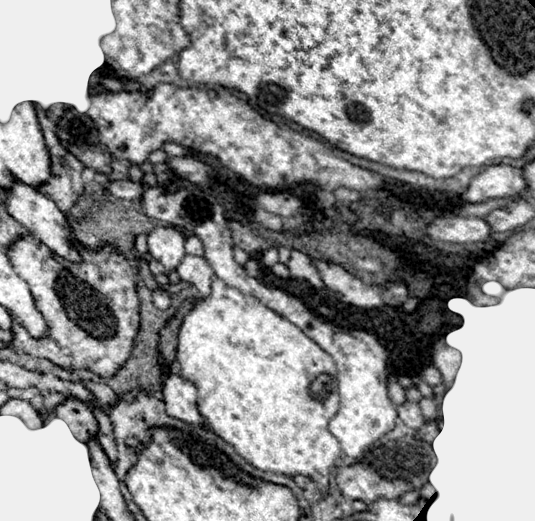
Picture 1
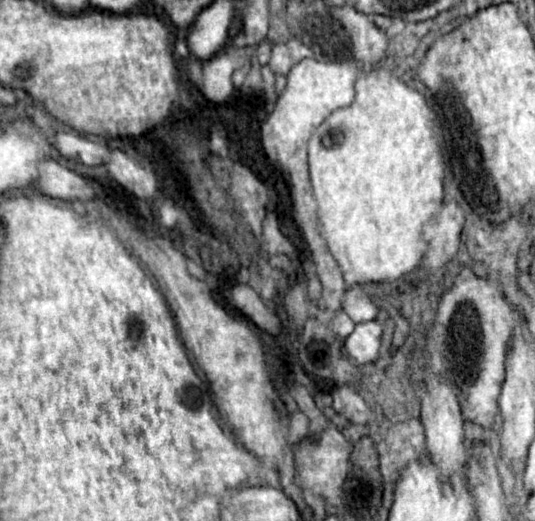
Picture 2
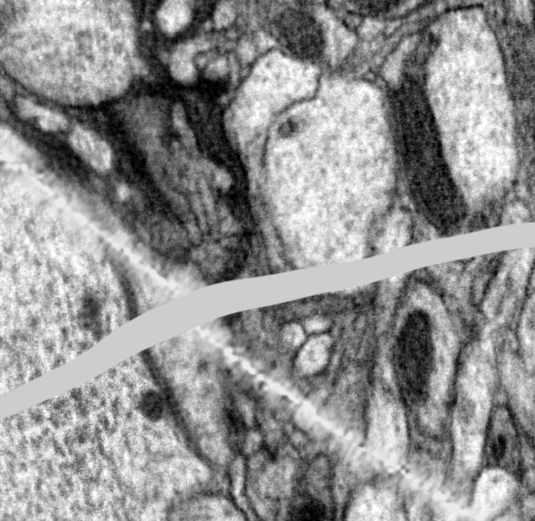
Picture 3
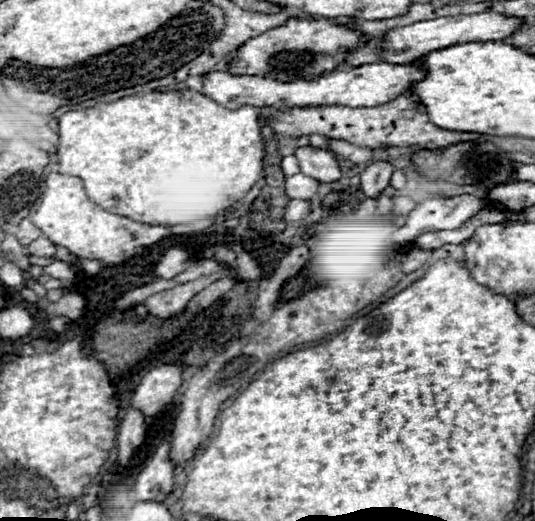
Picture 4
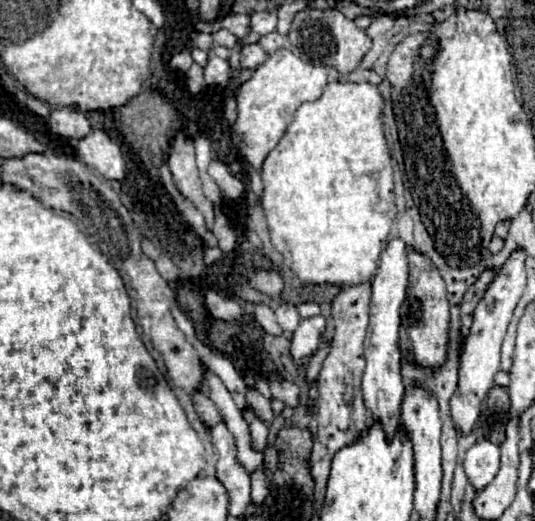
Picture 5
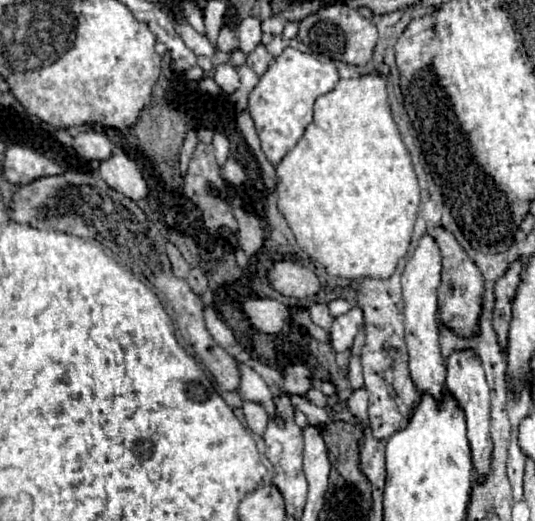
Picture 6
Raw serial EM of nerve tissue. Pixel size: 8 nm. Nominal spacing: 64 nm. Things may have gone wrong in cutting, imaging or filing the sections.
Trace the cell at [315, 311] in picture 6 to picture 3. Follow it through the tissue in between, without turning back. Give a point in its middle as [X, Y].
[293, 335]

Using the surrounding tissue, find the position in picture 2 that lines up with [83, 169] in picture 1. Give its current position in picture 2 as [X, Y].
[383, 454]

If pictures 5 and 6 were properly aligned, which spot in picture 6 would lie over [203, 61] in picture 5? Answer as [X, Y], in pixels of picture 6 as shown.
[212, 68]

